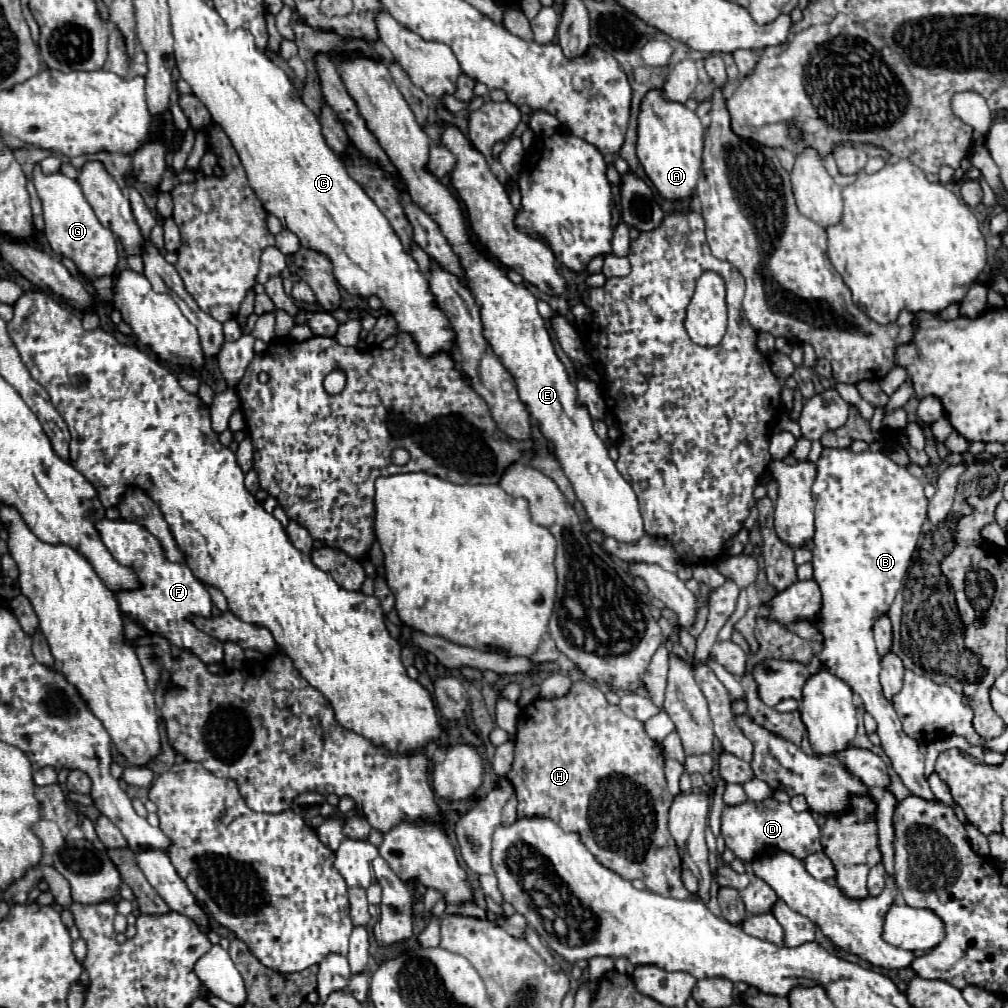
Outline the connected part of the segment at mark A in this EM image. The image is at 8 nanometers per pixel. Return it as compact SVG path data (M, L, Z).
M653 89L643 99L637 133L639 161L659 195L667 201L689 199L697 189L703 167L703 127L699 117L685 105L667 101L661 91Z

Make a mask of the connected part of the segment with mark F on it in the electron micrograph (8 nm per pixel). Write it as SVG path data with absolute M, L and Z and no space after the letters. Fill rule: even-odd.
M103 519L97 523L97 529L101 533L101 539L105 547L111 551L111 555L127 567L133 567L139 581L141 589L135 591L121 591L117 593L119 609L139 621L149 633L165 637L171 645L179 649L187 649L189 653L197 655L203 663L221 663L223 661L223 643L203 631L199 631L191 623L191 615L204 618L212 616L213 603L209 591L205 585L193 575L187 563L171 563L167 557L163 557L163 547L157 537L153 537L145 527L131 523L131 521L109 521Z

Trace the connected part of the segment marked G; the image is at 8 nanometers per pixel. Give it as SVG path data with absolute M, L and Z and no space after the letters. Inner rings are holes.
M39 165L35 167L33 183L43 203L43 217L45 217L43 235L47 237L51 249L61 257L71 259L77 265L77 269L89 279L113 275L117 265L117 239L109 229L105 229L99 223L91 205L83 197L79 183L75 179L63 177L61 173L53 173L47 177L43 175Z

